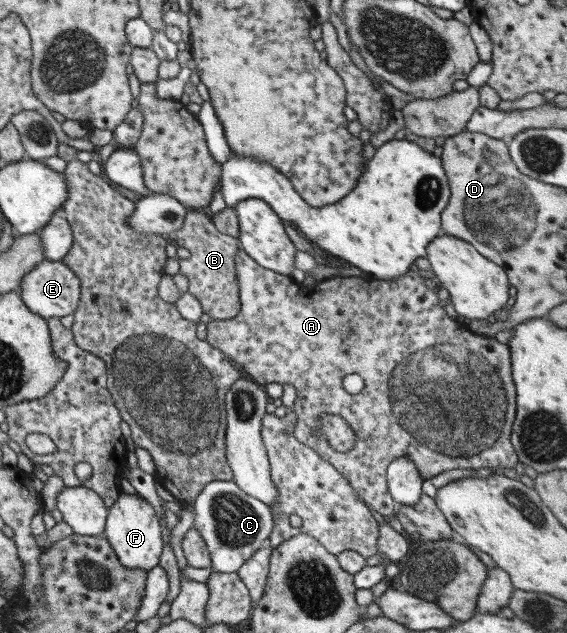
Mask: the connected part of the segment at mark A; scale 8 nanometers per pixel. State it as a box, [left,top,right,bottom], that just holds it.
[205,249,519,515]

